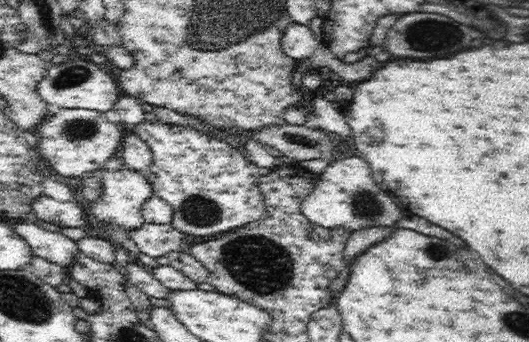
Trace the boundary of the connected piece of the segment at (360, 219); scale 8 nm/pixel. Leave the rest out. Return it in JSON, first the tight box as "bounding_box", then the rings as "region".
{"bounding_box":[300,159,403,232],"region":[[[354,159],[335,160],[328,164],[328,167],[320,173],[314,188],[302,201],[300,208],[311,223],[330,230],[342,227],[353,232],[377,225],[393,227],[399,219],[403,219],[403,211],[385,191],[379,189],[367,161]]]}

